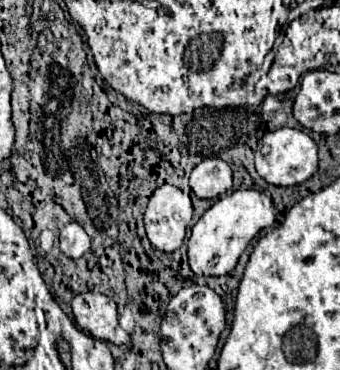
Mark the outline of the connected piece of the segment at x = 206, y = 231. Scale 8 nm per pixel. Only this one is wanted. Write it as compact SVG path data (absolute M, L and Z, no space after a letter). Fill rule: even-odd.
M235 190L223 194L191 228L187 256L189 266L197 276L225 276L229 274L247 244L267 226L275 224L275 206L271 196L257 190Z

